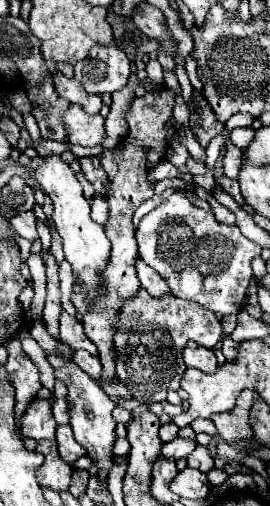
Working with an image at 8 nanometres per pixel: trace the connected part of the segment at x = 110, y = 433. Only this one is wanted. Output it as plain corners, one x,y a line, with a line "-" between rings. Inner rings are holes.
33,321
33,329
31,329
31,337
43,347
43,351
47,353
47,359
51,363
51,367
55,369
55,377
65,381
69,385
69,399
73,401
73,411
71,411
71,429
75,433
75,439
87,449
87,455
91,457
93,463
97,463
97,469
99,469
99,479
107,485
107,475
109,475
109,469
115,461
115,453
113,453
113,445
117,441
117,435
115,435
115,419
111,415
111,411
115,409
115,403
101,391
101,387
97,385
97,381
93,379
87,379
87,375
83,375
83,371
75,369
73,365
73,351
69,347
63,347
63,343
59,343
57,339
53,339
45,325
39,321
-
55,351
61,351
61,355
57,355

